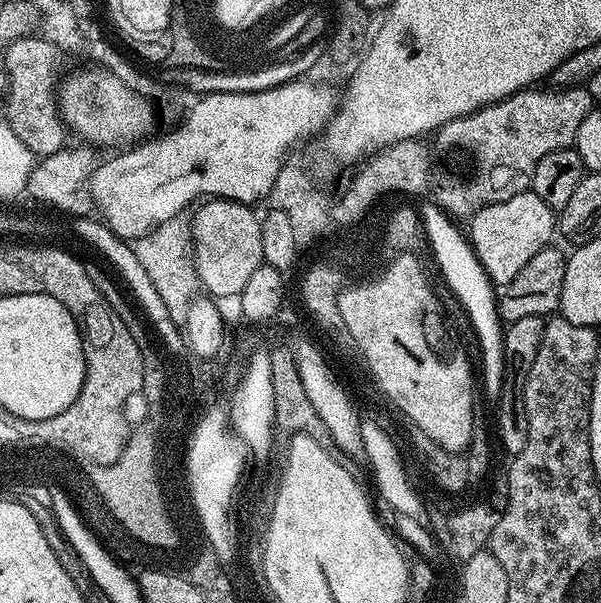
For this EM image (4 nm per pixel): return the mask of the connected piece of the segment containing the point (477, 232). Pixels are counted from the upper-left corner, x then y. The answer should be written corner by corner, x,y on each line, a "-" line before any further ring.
533,191
517,193
512,199
504,199
500,203
485,205
469,218
468,240
477,255
484,271
495,286
501,287
512,283
517,273
522,270
528,259
536,255
536,251
547,248
556,237
556,213

